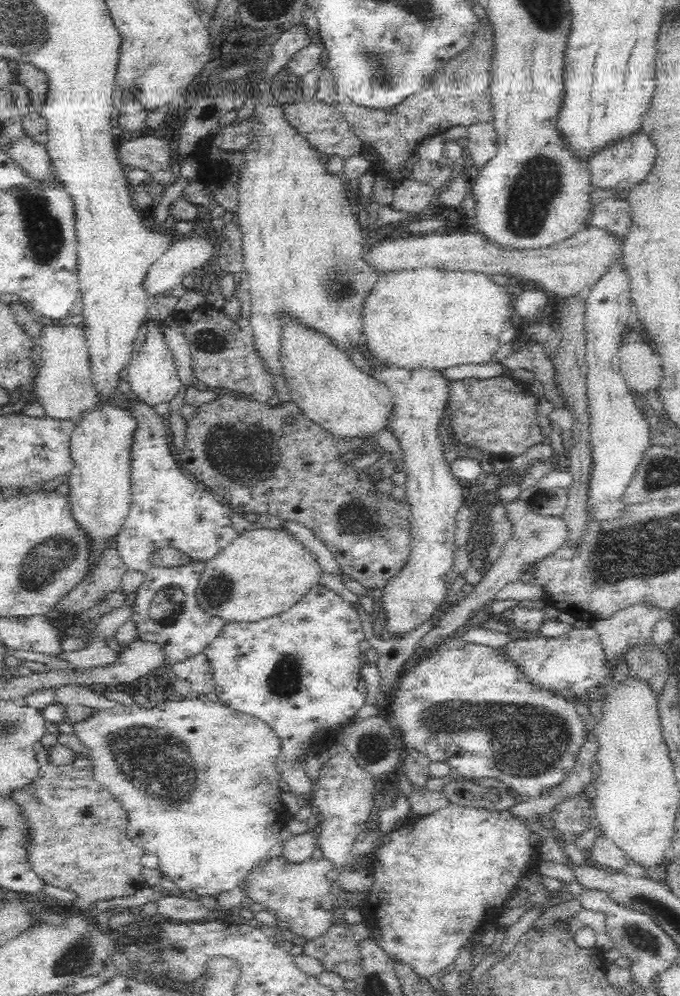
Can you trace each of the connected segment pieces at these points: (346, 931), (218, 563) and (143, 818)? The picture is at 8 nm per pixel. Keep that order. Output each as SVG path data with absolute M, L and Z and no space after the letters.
M342 922L330 925L322 934L308 939L302 945L306 955L317 958L326 971L337 973L344 980L361 976L363 960L350 928Z
M262 527L249 530L205 564L196 590L198 605L210 616L220 616L225 622L263 620L274 614L286 612L286 608L292 608L304 594L319 584L322 573L316 557L305 547L305 544L284 529Z
M203 697L180 698L177 701L159 702L149 709L137 704L129 707L116 704L113 707L94 712L94 716L84 722L74 724L73 733L90 749L91 755L88 758L94 763L94 779L104 789L108 788L116 796L116 800L120 800L120 804L130 812L128 836L134 840L134 844L158 857L159 871L166 878L170 878L180 891L193 892L198 897L211 896L216 900L217 897L236 888L243 879L248 877L252 868L264 859L272 846L276 846L276 841L280 839L280 834L283 832L282 826L291 817L280 799L283 791L278 786L277 769L274 770L276 758L281 752L278 736L268 728L266 722L262 722L254 716L248 716L244 712L238 712L238 710L222 704L220 700L212 701Z

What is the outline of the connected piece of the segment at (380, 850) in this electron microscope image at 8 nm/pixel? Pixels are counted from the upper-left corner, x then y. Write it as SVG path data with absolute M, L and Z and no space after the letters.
M447 802L444 808L440 808L436 812L427 815L416 816L406 821L398 830L390 831L384 834L381 844L372 852L370 862L374 863L374 884L367 894L368 902L361 903L360 908L364 910L365 921L372 924L371 928L378 929L377 940L380 947L390 953L392 960L400 959L400 961L410 965L418 975L426 977L426 979L436 976L443 968L455 964L458 951L472 941L475 932L480 931L482 926L492 921L492 918L510 899L510 894L517 889L517 883L520 882L522 876L533 873L533 867L541 860L539 849L530 844L530 838L533 835L526 828L526 824L520 817L514 816L514 813L508 812L487 812L479 809L474 810L473 807L461 804Z

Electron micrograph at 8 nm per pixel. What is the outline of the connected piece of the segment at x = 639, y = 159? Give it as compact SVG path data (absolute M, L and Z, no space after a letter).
M632 132L630 136L624 136L620 140L614 140L612 144L606 144L602 148L590 152L587 160L590 169L591 183L594 187L610 189L615 192L623 191L637 185L652 168L656 150L652 140L643 132Z

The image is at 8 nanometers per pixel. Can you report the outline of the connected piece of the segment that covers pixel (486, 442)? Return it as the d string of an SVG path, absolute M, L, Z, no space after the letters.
M509 374L482 380L475 376L451 383L448 417L454 440L508 460L526 454L532 446L548 444L548 432L540 430L536 420L536 398L526 396L524 390L528 390L528 383L514 384Z

